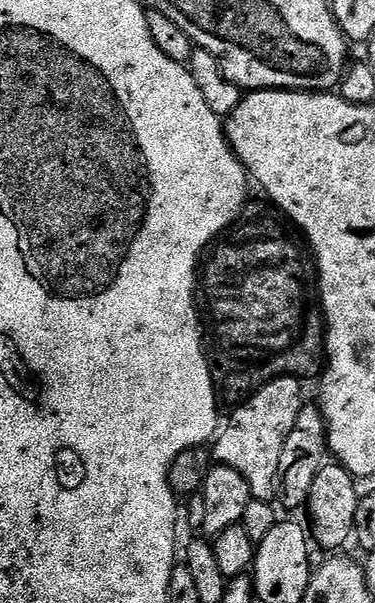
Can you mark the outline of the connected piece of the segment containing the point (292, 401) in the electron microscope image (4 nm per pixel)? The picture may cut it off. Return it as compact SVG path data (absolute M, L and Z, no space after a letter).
M282 375L280 379L269 381L258 391L254 392L246 401L238 404L231 415L231 420L226 420L225 426L218 432L213 443L213 459L216 464L232 467L249 481L251 498L262 502L271 503L276 498L276 483L278 481L278 466L281 460L281 451L285 446L286 438L289 437L297 425L298 414L301 413L305 404L303 387L294 375Z

